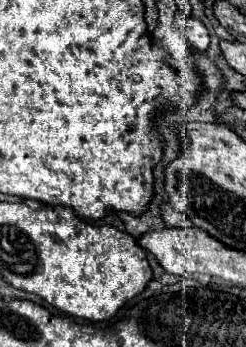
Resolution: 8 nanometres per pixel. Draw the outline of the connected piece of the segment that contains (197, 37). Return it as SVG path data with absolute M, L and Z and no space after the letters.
M185 16L183 20L185 20L183 34L185 34L186 39L191 42L193 48L205 52L205 50L209 48L209 32L207 32L205 24L194 17L187 18L187 16Z

